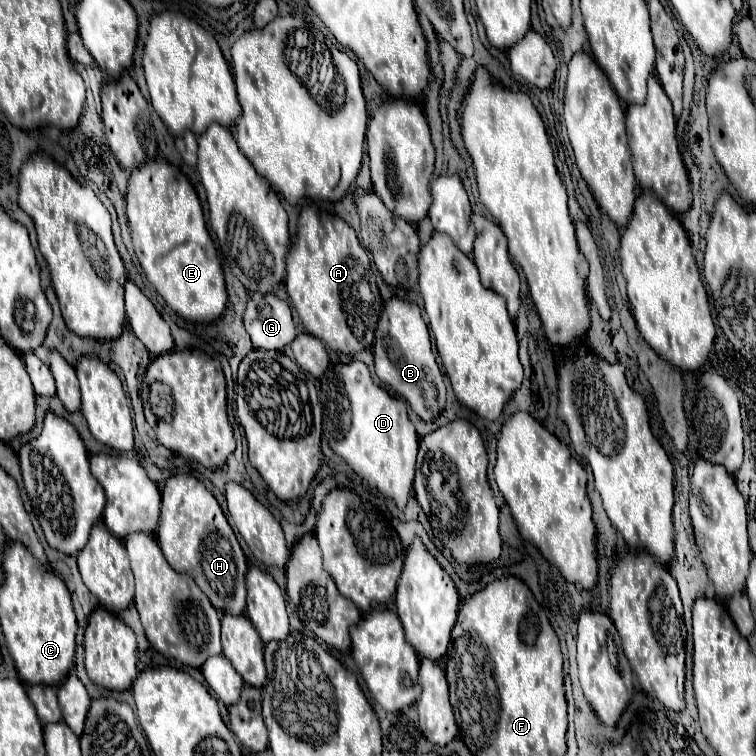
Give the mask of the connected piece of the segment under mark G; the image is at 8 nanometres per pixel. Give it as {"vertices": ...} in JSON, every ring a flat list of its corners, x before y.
{"vertices":[[250,294,244,312,244,328,250,334,254,348,264,350,284,350,296,338,292,310,274,294]]}

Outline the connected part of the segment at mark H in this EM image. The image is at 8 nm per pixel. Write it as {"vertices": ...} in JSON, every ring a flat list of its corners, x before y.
{"vertices":[[178,474,168,478,162,486,162,516,156,528,156,542,166,560,178,572,194,578,200,590,220,612,242,614,246,608,246,556,230,528,214,494,194,476]]}

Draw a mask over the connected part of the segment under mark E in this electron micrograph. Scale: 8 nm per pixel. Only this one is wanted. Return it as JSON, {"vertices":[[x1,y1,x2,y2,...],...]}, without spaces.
{"vertices":[[148,160,130,172,126,214,140,266,168,306,186,320,220,318,226,308,226,286,194,186,188,182,180,190,180,184,174,182,174,168,166,160]]}

